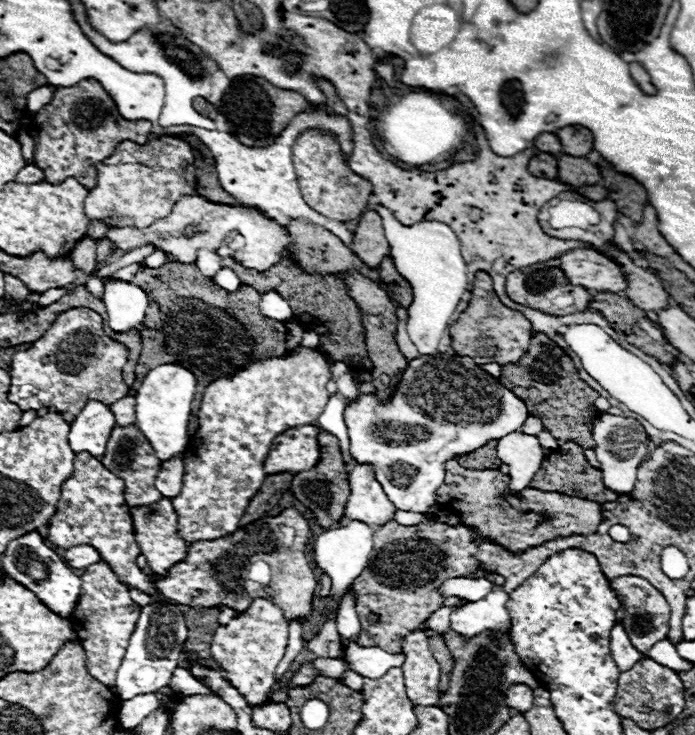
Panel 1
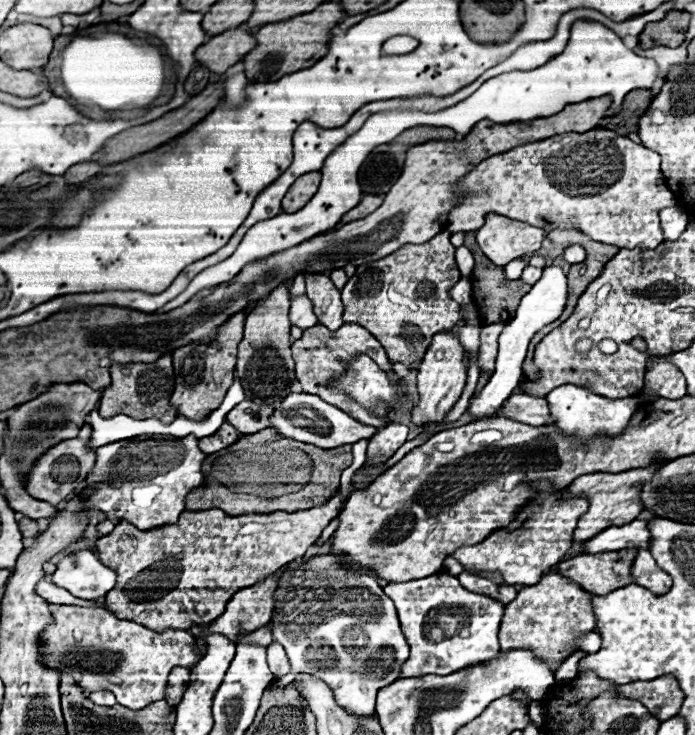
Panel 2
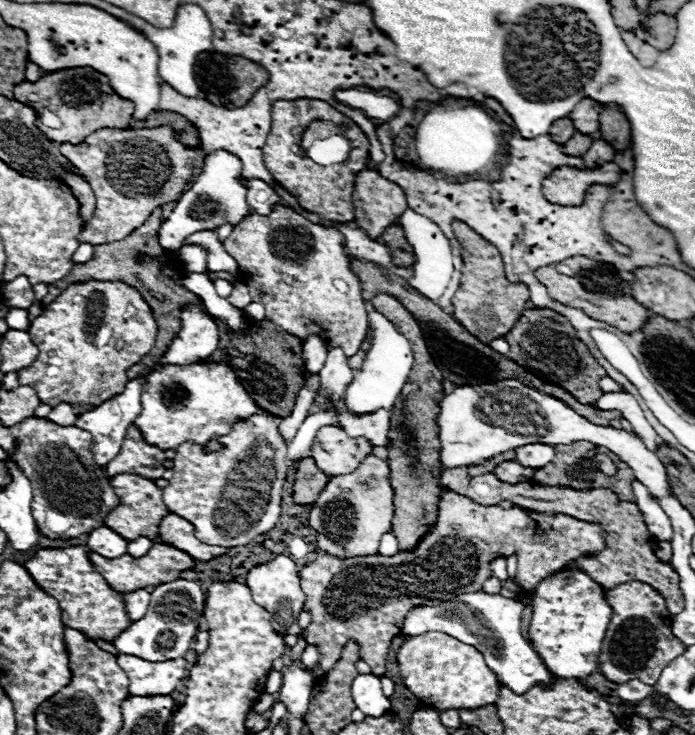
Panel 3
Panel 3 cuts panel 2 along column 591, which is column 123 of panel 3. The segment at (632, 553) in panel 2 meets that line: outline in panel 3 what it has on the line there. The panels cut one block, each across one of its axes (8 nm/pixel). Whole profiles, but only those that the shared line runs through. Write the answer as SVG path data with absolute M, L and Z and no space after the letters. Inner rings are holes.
M154 544L146 556L142 558L132 558L130 554L124 554L120 558L102 558L96 552L90 552L90 560L94 564L94 568L106 578L106 582L116 590L116 592L134 592L140 588L148 588L148 586L158 586L162 582L168 580L178 580L180 572L184 570L194 570L194 558L190 558L188 554L184 554L182 550L176 550L174 546L168 544Z

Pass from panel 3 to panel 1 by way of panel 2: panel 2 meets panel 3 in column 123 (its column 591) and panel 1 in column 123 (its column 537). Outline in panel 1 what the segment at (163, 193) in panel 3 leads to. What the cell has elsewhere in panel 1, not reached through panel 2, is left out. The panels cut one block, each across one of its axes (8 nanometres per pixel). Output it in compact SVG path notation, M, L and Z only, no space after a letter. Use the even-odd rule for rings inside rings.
M160 136L148 140L146 144L134 142L120 142L112 156L96 164L98 184L90 190L86 198L86 216L92 220L100 220L108 226L130 226L130 228L148 228L154 220L164 218L170 214L172 204L180 196L194 196L196 194L196 176L194 176L194 154L190 144L174 136Z

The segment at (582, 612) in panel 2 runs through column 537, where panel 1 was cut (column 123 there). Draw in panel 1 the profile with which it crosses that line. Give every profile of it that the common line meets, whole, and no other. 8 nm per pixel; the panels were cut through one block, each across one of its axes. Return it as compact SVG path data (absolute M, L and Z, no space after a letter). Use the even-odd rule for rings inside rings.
M106 562L88 566L82 578L84 578L84 598L80 598L80 606L70 620L84 648L88 672L96 680L104 682L108 688L114 688L116 670L126 652L130 634L134 632L134 626L138 622L140 606L132 602L128 592L130 588L118 580L118 576L112 572L112 568Z

